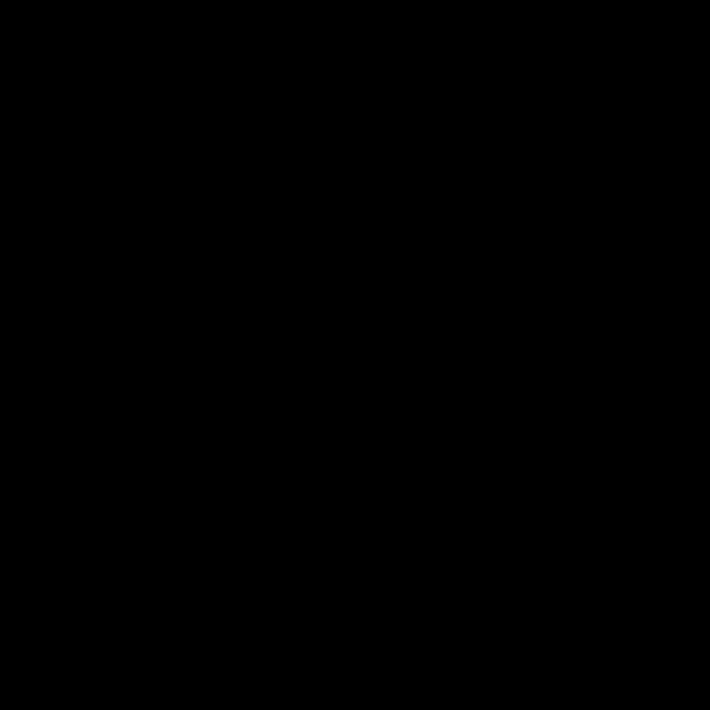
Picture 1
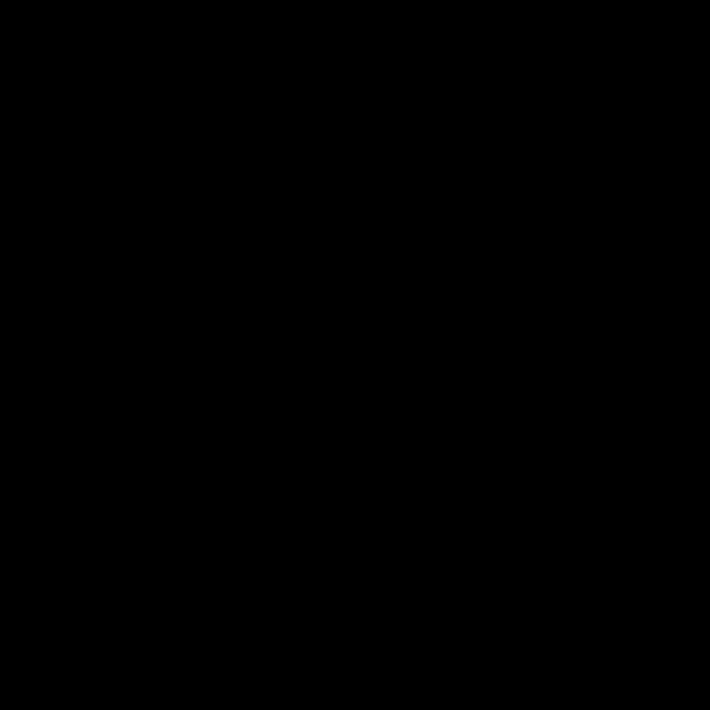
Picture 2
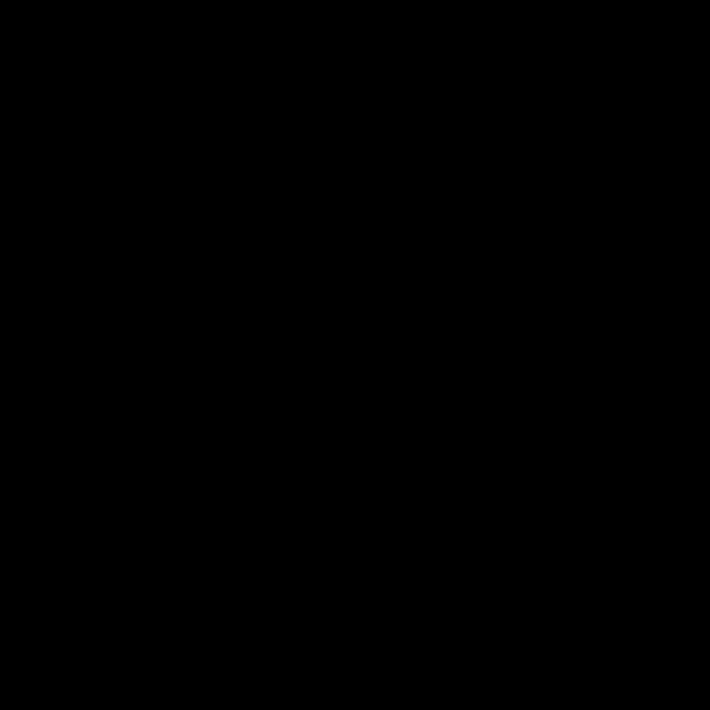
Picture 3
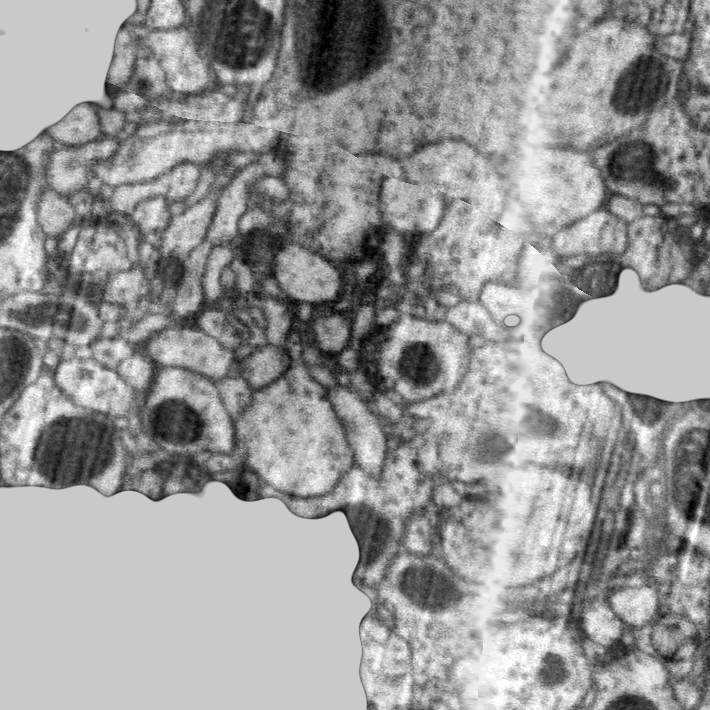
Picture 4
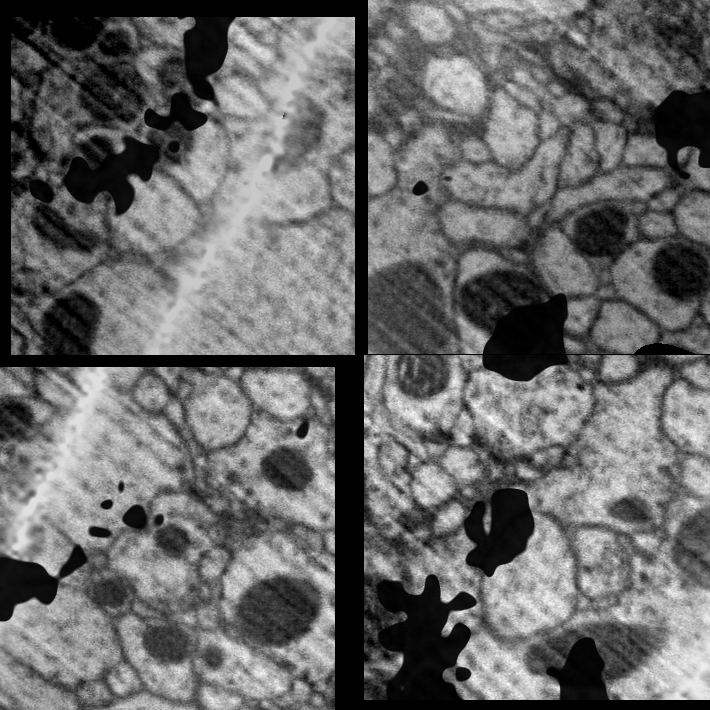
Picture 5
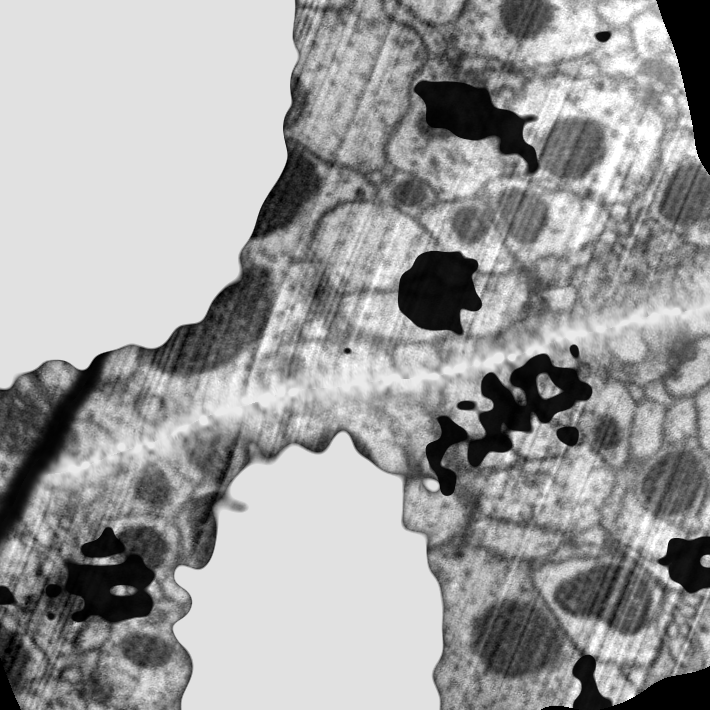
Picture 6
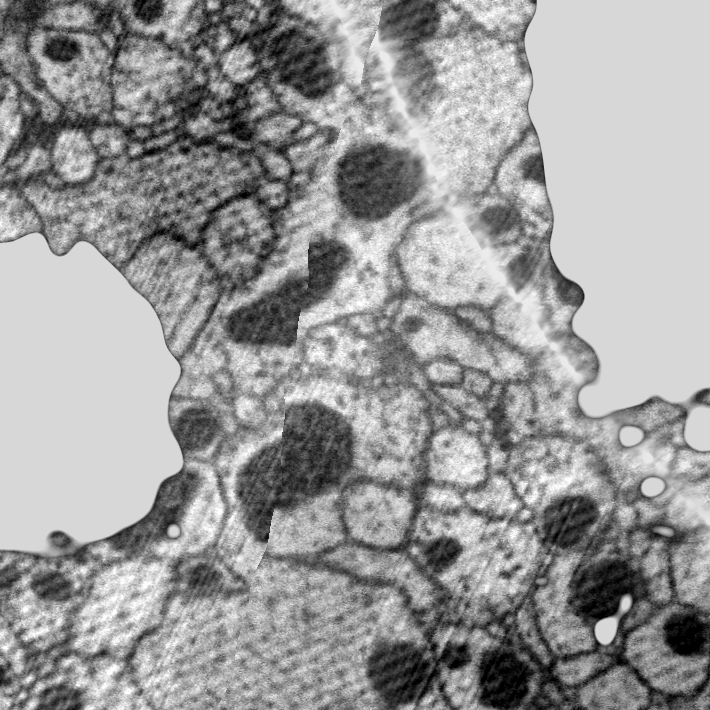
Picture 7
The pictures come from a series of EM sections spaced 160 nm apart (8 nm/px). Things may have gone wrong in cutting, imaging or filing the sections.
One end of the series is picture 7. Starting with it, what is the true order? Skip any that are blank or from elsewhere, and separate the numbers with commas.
7, 6, 5, 4

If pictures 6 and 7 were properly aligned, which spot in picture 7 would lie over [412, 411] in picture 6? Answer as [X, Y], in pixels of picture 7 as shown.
[394, 430]

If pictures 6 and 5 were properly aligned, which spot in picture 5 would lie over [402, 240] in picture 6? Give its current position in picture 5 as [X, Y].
[94, 636]

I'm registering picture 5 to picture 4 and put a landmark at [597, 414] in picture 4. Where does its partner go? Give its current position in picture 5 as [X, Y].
[487, 671]

